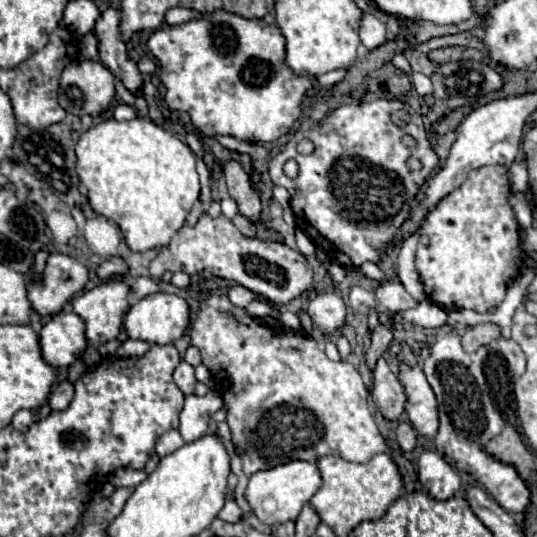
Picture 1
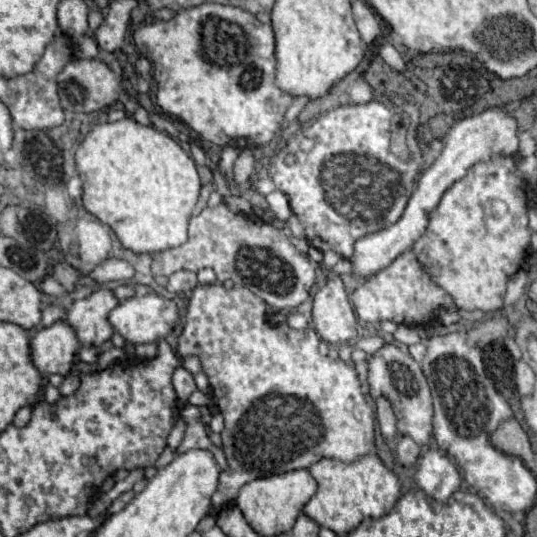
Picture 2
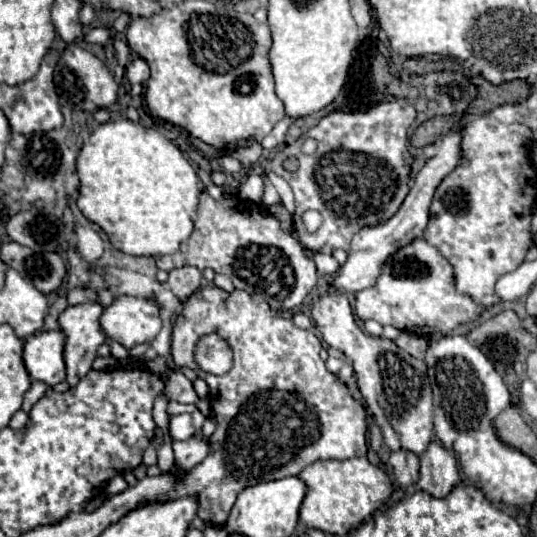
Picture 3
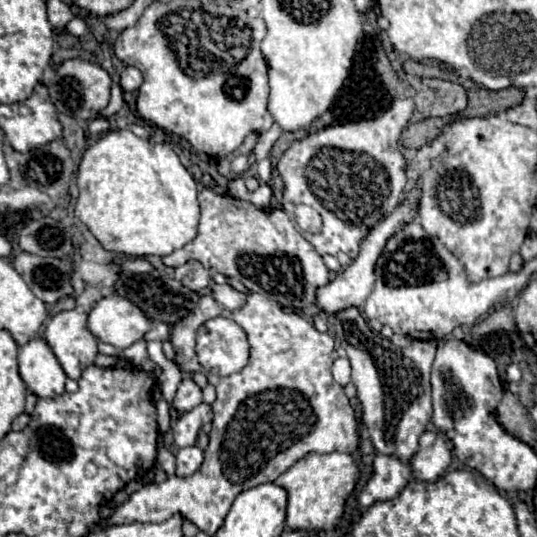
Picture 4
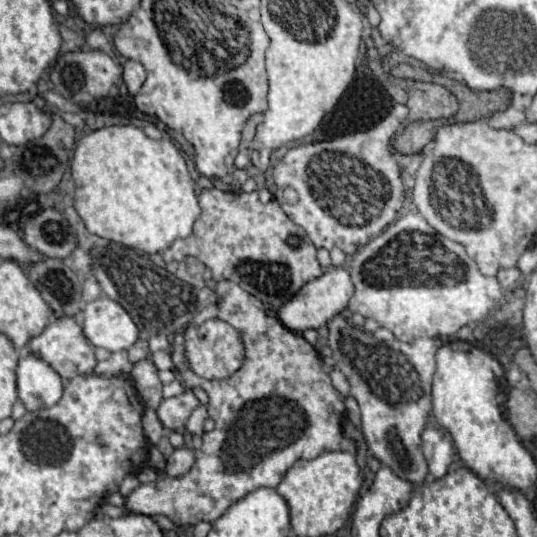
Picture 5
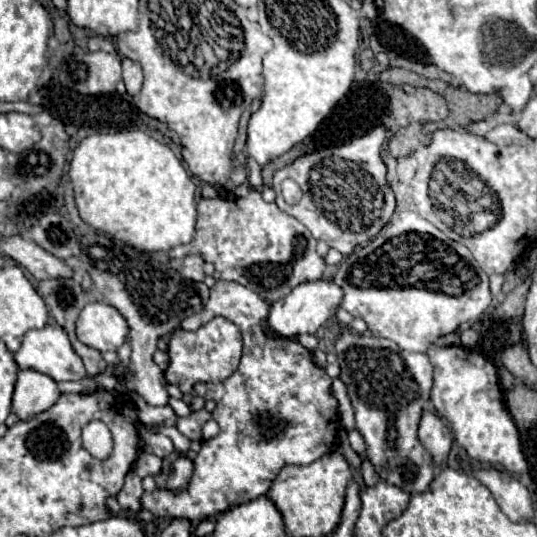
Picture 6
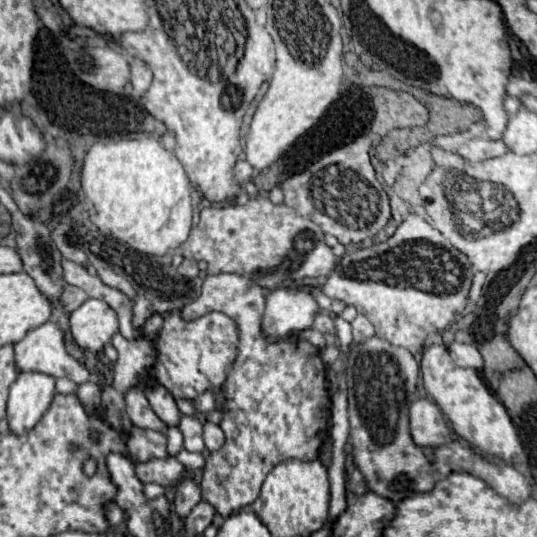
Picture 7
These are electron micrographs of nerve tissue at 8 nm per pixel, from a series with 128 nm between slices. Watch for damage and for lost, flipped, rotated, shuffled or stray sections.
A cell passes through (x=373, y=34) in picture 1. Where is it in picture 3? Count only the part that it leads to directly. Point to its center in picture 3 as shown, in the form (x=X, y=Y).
(x=361, y=10)

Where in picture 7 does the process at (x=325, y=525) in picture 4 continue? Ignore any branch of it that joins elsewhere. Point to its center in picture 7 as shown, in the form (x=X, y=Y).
(x=291, y=500)

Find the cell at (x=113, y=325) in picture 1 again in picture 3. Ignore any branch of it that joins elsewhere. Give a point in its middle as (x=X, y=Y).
(x=81, y=324)

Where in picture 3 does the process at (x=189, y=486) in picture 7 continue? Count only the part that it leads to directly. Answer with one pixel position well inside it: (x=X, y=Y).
(x=188, y=454)

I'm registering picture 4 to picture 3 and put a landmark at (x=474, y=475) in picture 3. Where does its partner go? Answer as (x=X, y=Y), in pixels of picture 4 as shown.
(x=472, y=468)

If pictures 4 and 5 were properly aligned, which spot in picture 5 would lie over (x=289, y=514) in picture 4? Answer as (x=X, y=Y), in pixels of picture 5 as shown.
(x=299, y=516)

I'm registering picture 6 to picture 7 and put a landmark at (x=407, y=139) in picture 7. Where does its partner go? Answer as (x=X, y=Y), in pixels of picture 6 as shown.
(x=411, y=137)

